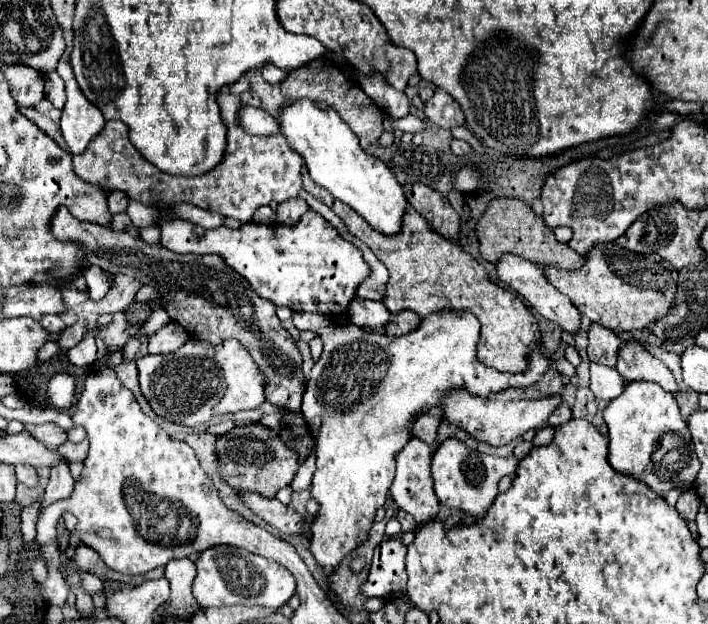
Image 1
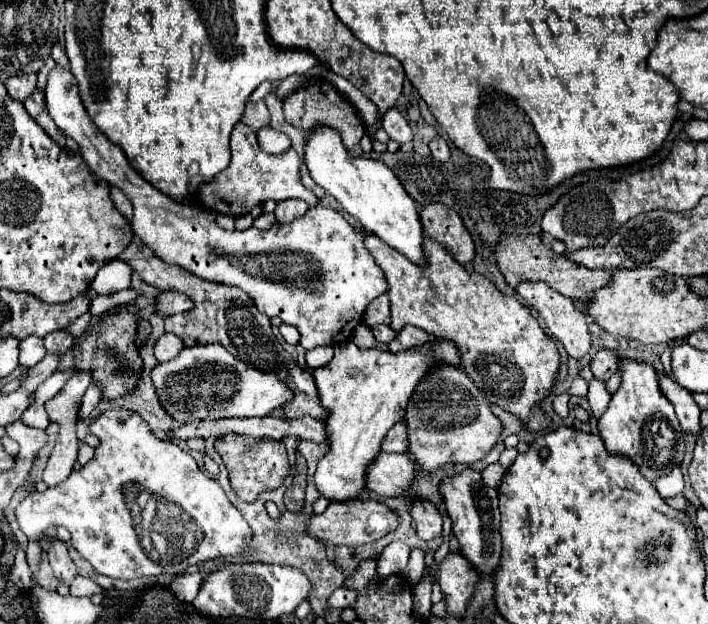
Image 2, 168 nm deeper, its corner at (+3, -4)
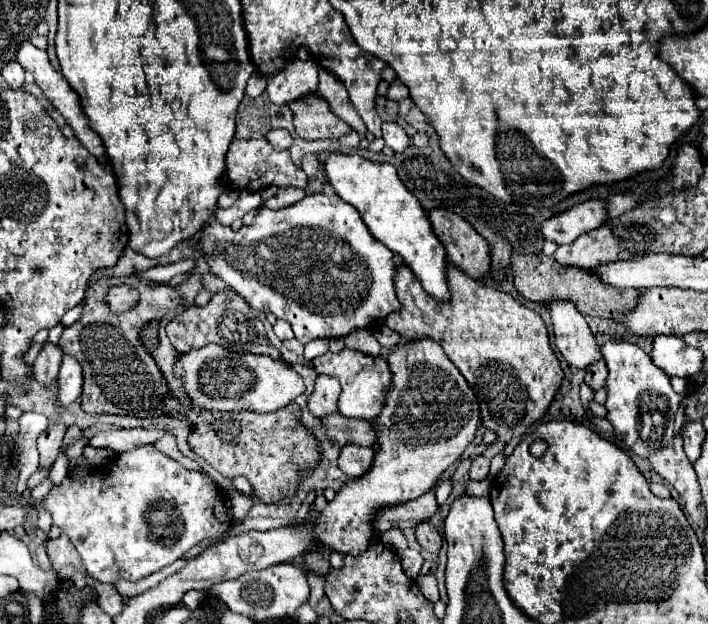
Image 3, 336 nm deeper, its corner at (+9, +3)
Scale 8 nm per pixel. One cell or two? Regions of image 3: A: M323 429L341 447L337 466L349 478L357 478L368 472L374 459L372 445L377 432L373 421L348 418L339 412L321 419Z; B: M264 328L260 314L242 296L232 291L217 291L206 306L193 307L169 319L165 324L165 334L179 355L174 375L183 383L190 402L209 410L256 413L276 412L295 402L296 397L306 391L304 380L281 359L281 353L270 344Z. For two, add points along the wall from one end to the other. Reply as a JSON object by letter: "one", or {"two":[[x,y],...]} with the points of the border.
{"A":{"two":[[370,446],[346,443],[341,447]]},"B":{"two":[[179,356],[208,343],[217,343],[231,351],[239,353],[265,353],[280,359]]}}

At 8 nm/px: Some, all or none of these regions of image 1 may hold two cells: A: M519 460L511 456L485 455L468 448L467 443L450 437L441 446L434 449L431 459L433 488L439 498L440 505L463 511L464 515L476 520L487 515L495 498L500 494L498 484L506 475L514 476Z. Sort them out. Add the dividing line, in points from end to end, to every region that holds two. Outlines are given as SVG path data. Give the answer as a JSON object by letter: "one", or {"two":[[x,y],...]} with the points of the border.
{"A":"one"}

